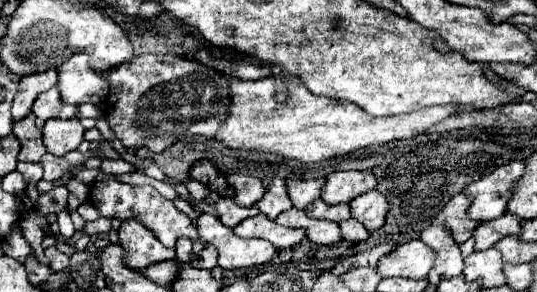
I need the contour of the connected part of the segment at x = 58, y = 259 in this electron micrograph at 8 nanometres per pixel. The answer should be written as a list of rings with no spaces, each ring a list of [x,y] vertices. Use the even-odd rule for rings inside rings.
[[[47,247],[45,257],[49,259],[51,271],[63,271],[63,269],[69,267],[69,257],[65,253],[61,253],[59,249],[55,249],[55,247]]]

